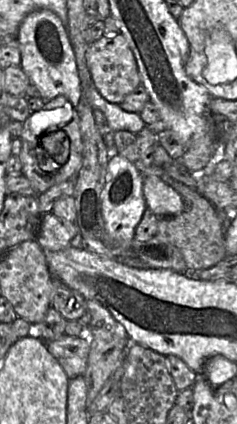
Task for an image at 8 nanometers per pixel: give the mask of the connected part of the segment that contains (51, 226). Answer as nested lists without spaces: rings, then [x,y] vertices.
[[[52,212],[41,218],[40,229],[36,241],[45,252],[55,252],[70,246],[70,242],[80,232],[76,222],[62,222]]]

